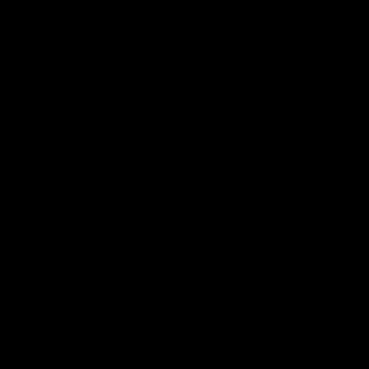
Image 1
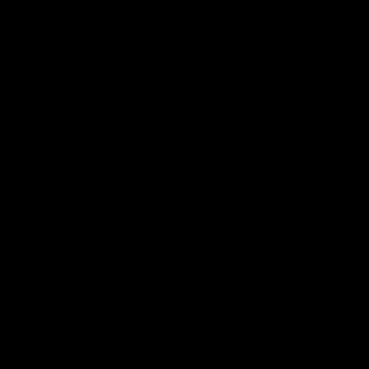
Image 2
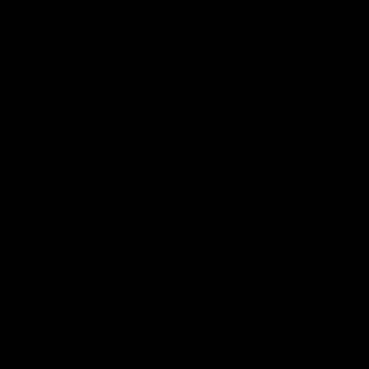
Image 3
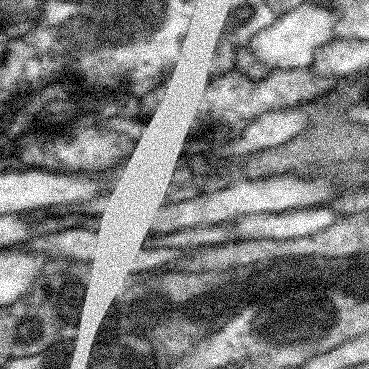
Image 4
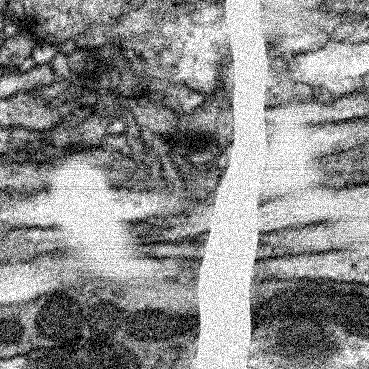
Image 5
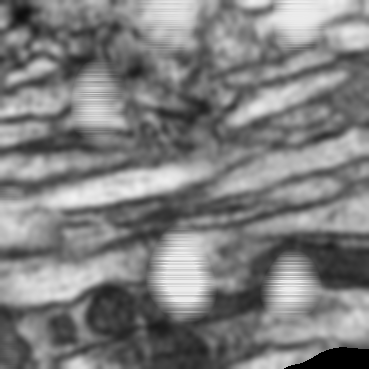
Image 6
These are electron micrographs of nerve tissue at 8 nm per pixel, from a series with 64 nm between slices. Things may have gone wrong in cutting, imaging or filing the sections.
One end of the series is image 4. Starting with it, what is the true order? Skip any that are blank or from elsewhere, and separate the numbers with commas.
4, 5, 6

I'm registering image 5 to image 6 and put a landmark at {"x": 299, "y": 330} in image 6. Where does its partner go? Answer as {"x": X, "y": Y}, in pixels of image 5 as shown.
{"x": 287, "y": 362}

